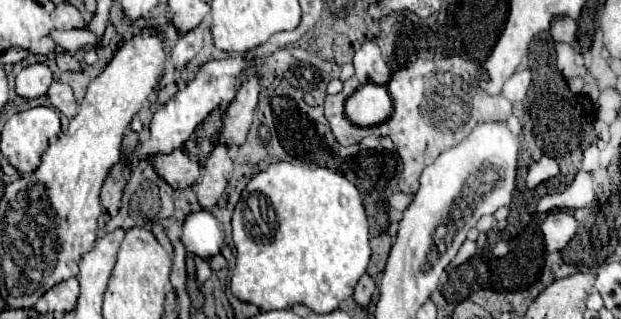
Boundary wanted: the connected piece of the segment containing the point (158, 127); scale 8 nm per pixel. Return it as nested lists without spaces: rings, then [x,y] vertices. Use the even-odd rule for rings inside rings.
[[[231,55],[229,59],[219,59],[219,61],[209,61],[205,63],[195,79],[191,83],[187,83],[187,87],[183,91],[179,91],[169,103],[165,103],[151,119],[151,137],[147,141],[143,141],[137,149],[139,157],[147,157],[147,153],[157,155],[157,153],[171,153],[179,147],[183,147],[183,143],[191,137],[191,133],[195,131],[195,127],[217,107],[221,107],[221,103],[231,103],[235,97],[235,89],[239,87],[239,75],[245,69],[247,59],[243,55]]]

